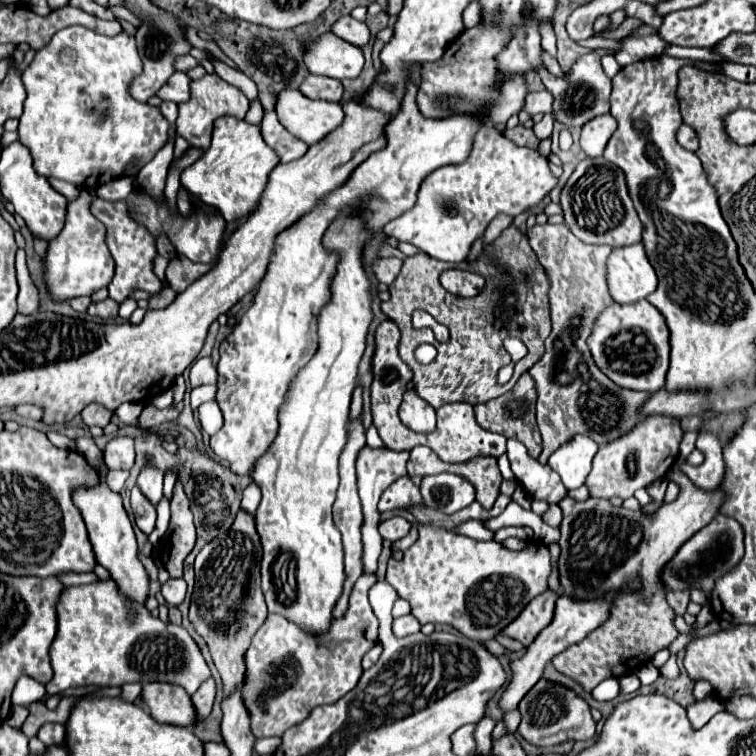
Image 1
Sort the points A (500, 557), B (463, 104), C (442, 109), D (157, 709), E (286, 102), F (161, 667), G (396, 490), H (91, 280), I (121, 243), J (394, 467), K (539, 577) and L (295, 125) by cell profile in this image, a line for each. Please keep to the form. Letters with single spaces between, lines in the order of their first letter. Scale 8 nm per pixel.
A K
B C
D
E L
F
G
H
I
J

